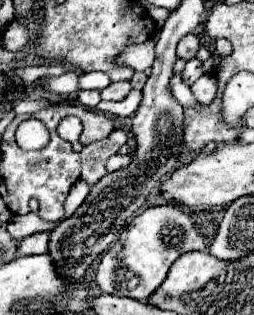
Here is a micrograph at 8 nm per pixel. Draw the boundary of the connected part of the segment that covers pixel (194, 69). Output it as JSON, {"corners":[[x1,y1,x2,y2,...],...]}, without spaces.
{"corners":[[193,58,191,62,185,64,185,70,183,70,181,78,183,78,183,82,185,82,187,86,191,86,191,84,201,76,201,74,203,74,203,70,201,70,201,60]]}

